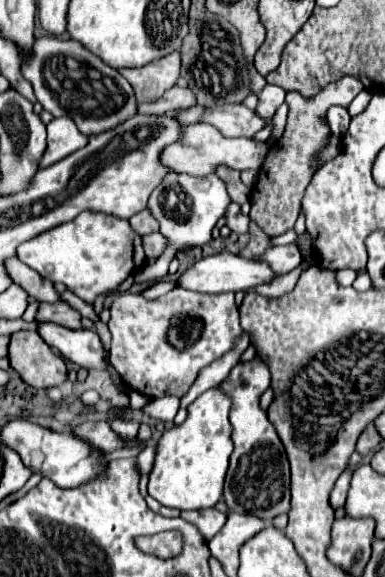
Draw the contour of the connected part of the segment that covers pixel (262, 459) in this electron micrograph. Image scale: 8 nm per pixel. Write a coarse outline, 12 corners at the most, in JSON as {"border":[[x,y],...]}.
{"border":[[236,364],[234,452],[224,502],[272,520],[290,510],[290,468],[258,406],[270,372]]}

